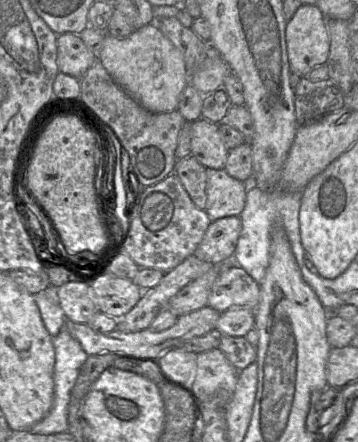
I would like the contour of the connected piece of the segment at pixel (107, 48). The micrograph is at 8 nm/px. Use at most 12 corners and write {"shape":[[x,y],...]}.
{"shape":[[155,22],[106,34],[98,59],[147,111],[177,111],[183,55]]}

